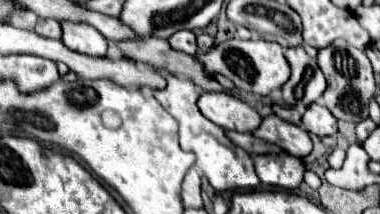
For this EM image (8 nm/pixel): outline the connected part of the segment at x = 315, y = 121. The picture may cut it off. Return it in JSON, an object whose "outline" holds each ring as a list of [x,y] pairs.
{"outline":[[[311,103],[303,115],[303,127],[309,133],[315,133],[319,137],[335,135],[337,133],[337,119],[327,111],[327,107],[319,103]]]}

